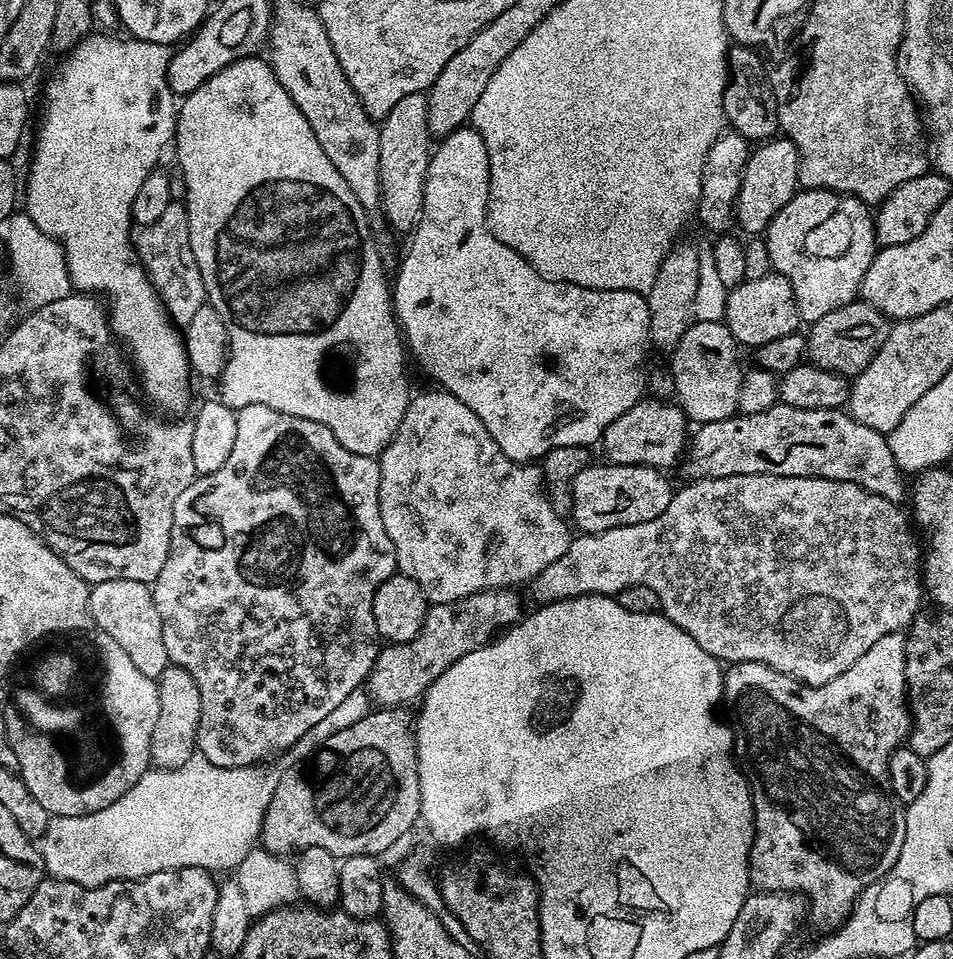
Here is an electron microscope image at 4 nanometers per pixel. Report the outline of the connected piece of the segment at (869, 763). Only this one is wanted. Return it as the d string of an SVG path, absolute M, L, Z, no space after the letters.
M903 631L891 632L850 670L842 670L838 678L830 678L825 684L810 685L801 684L792 679L791 676L784 676L778 670L766 666L762 662L738 662L727 665L724 674L724 699L723 707L728 708L727 719L730 721L732 730L732 743L734 745L734 756L740 765L741 772L748 779L748 785L752 791L752 805L754 806L754 822L756 833L752 839L752 850L748 855L748 870L750 880L761 892L798 892L807 900L806 912L820 930L835 930L847 920L852 908L862 893L868 888L879 885L888 871L898 862L898 854L902 854L902 842L906 838L906 818L904 817L905 805L894 794L892 779L888 773L888 763L894 754L894 750L901 747L908 739L908 733L912 727L912 717L908 707L908 687L906 686L906 636Z

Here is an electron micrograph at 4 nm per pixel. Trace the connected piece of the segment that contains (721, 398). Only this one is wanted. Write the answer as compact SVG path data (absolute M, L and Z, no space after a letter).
M696 320L682 334L678 346L671 349L670 367L674 378L675 403L693 425L722 422L737 415L738 386L742 375L738 345L723 322Z

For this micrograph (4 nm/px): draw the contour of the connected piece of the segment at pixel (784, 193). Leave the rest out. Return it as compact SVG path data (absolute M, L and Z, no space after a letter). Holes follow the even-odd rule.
M787 138L765 140L751 149L742 174L742 186L736 199L735 223L741 233L749 232L752 238L767 233L772 220L784 212L786 202L794 198L800 182L800 155ZM744 231L744 232L743 232Z

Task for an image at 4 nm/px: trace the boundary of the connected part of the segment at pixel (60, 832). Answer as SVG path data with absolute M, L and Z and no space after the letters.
M361 687L354 689L332 713L326 714L317 725L306 730L302 737L279 757L280 765L220 767L195 750L177 769L149 767L147 772L140 775L138 782L134 782L134 786L130 786L130 790L126 790L126 794L122 794L118 802L110 802L106 810L94 810L94 814L81 816L51 817L42 837L44 871L53 880L78 882L78 886L87 888L97 888L115 880L142 880L150 874L176 868L202 868L211 872L235 871L259 843L265 810L269 808L274 790L281 782L284 768L308 757L331 735L354 726L354 723L361 721L371 710L371 695Z

